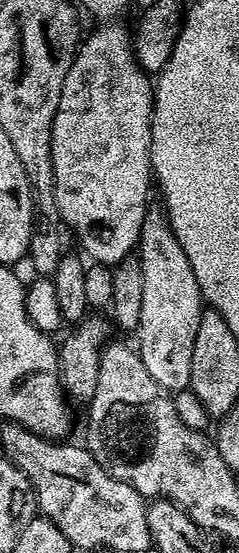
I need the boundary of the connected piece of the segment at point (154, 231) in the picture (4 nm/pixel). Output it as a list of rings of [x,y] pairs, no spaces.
[[[150,207],[145,213],[141,227],[139,259],[143,274],[143,311],[139,314],[141,361],[143,366],[147,366],[151,378],[155,378],[155,382],[159,382],[159,386],[163,386],[166,392],[184,392],[188,389],[191,378],[191,350],[195,347],[195,334],[199,331],[203,301],[199,282],[195,282],[195,270],[191,270],[191,262],[187,262],[187,254],[183,254],[183,246],[179,246],[179,238],[175,238],[171,230],[169,217],[160,207]]]

